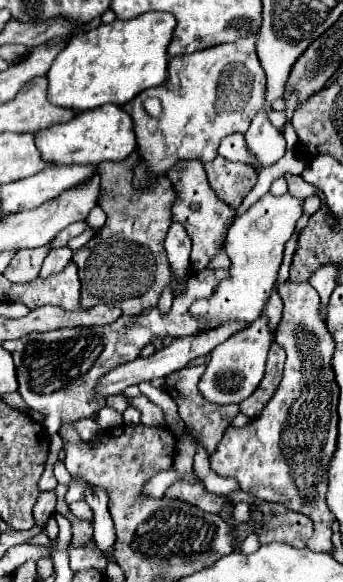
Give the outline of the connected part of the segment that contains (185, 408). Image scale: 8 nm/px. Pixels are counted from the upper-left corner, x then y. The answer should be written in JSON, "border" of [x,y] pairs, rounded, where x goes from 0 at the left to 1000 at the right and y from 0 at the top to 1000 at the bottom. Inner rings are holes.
{"border":[[[566,629],[566,632],[536,632],[525,639],[501,639],[496,646],[484,646],[484,660],[478,660],[478,670],[507,684],[519,699],[519,710],[525,715],[536,715],[536,725],[566,739],[566,746],[589,756],[589,763],[601,766],[606,780],[618,780],[630,773],[630,763],[641,759],[653,739],[665,735],[671,722],[700,708],[700,701],[688,694],[618,694],[606,691],[583,670],[577,670],[577,656],[583,656],[583,646],[595,643],[595,632],[601,629]]]}

